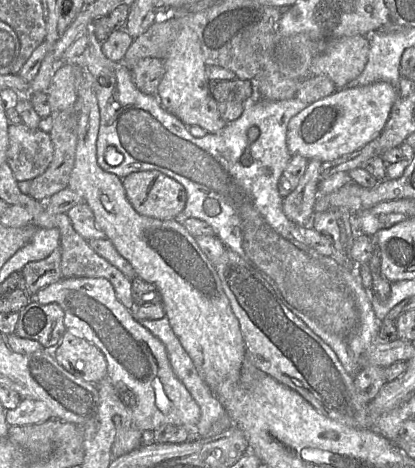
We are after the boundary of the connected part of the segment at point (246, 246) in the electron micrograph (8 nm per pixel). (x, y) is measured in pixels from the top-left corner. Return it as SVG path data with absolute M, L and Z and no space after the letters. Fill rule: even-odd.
M95 31L90 35L88 45L84 52L80 56L68 61L67 64L77 64L83 69L83 75L87 76L87 74L90 74L92 76L92 89L97 97L100 116L100 126L96 144L97 162L99 166L103 170L113 173L121 179L133 172L157 170L178 181L186 190L187 201L177 220L182 222L188 218L197 218L208 223L225 247L236 252L253 267L271 286L277 297L281 299L287 308L332 348L346 371L355 375L361 369L363 354L368 347L378 339L377 333L380 322L377 320L369 301L369 291L366 291L349 267L340 265L331 256L321 255L307 244L302 234L302 228L291 222L284 214L282 208L284 198L280 196L278 191L279 178L292 157L287 146L288 123L295 115L305 109L308 104L296 98L280 101L266 100L256 96L254 93L253 97L244 103L244 111L238 120L227 124L225 128L216 133L207 133L204 137L198 138L194 137L189 132L187 125L183 124L175 115L162 106L157 96L145 94L135 86L130 70L126 68L123 63L112 61L105 56L102 50L102 42L97 40ZM252 127L258 128L259 136L256 140L249 142L248 131Z

